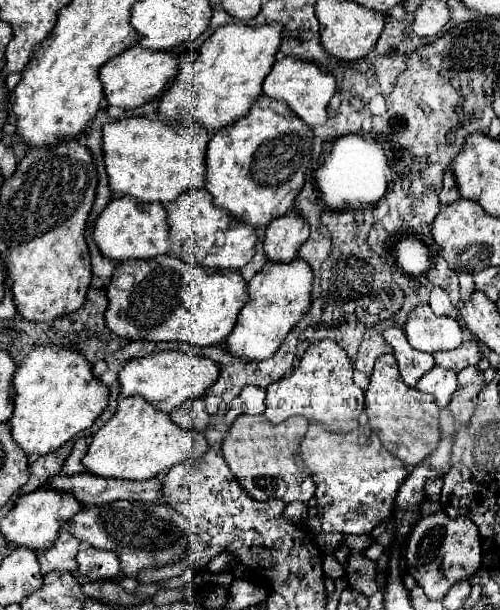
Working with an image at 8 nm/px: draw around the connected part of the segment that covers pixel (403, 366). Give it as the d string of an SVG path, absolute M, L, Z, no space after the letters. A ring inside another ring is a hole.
M399 327L385 329L383 337L393 347L393 355L399 363L399 371L401 371L403 381L409 387L415 387L415 383L435 365L433 357L429 353L421 353L421 351L413 349L405 337L405 331Z

